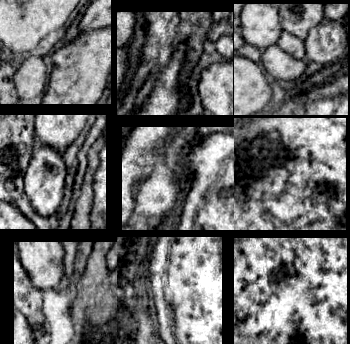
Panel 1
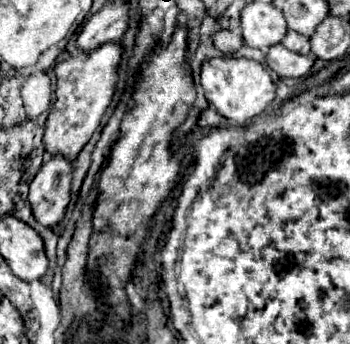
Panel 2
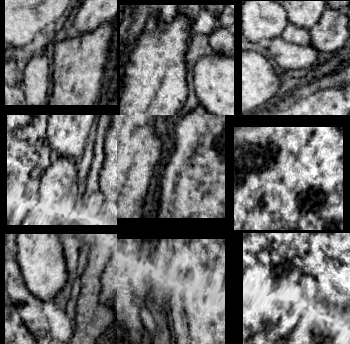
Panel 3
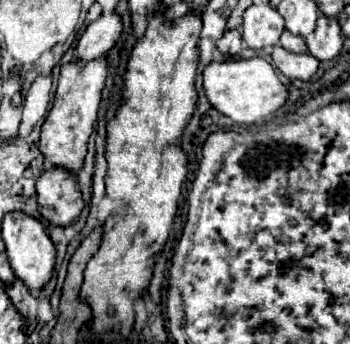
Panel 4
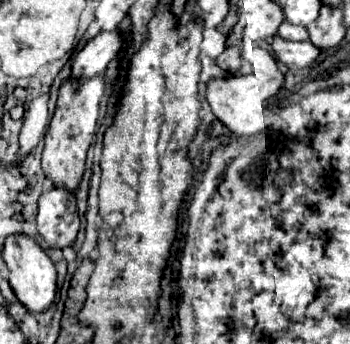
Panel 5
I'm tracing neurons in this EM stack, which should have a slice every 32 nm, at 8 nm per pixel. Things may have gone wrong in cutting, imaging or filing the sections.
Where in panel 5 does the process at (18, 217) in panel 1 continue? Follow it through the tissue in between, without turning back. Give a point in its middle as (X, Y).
(32, 275)

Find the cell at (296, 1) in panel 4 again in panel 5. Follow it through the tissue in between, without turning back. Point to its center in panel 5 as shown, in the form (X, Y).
(302, 5)

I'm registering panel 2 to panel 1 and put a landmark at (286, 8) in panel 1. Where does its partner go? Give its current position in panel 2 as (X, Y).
(291, 5)

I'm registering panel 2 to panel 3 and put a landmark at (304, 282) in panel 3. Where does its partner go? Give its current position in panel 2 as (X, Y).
(304, 276)

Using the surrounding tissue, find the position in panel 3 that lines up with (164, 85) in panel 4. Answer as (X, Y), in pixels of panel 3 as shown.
(158, 77)

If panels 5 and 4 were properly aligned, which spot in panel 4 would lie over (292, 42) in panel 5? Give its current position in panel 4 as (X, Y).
(293, 54)

